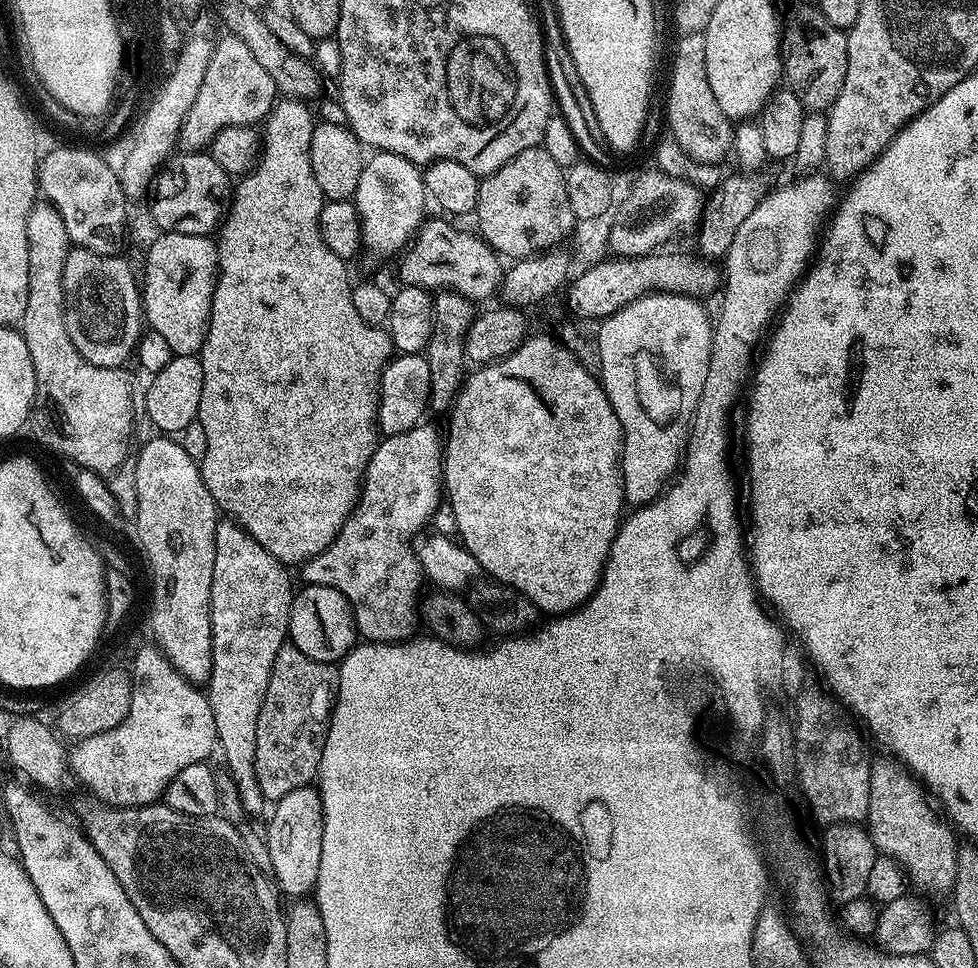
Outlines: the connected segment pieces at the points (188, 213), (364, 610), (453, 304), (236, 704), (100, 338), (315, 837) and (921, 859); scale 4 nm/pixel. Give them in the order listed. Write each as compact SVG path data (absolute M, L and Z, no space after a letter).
M207 151L184 152L173 155L160 169L150 192L150 211L161 232L212 236L228 211L233 191L228 172Z
M421 422L402 434L384 436L379 441L364 471L364 482L356 510L348 515L342 530L312 560L299 569L304 584L325 584L338 590L352 607L356 619L356 631L365 641L373 644L399 644L410 641L417 635L416 623L422 620L422 593L420 587L426 584L417 549L411 540L430 521L442 503L442 481L444 478L444 440L442 432L429 422Z
M440 290L435 293L434 307L436 309L436 321L434 330L428 345L424 347L422 355L430 366L430 394L429 405L433 409L447 413L451 409L460 389L464 387L466 371L464 364L469 363L466 354L466 342L464 335L478 315L478 308L472 300L453 290Z
M224 518L216 525L214 542L214 578L210 586L210 606L212 607L212 673L206 685L206 695L210 710L214 714L216 743L219 751L224 751L228 763L231 783L239 790L241 803L249 816L255 816L266 807L261 787L256 781L254 770L254 750L258 738L258 714L262 710L262 698L266 698L266 686L270 682L270 670L278 650L288 640L288 623L294 587L288 577L289 569L281 564L274 554L267 552L251 534L236 520Z
M73 247L66 258L62 290L66 330L82 358L103 368L127 365L127 360L133 359L142 331L142 292L134 286L127 259Z
M315 787L299 788L290 790L286 798L275 801L273 808L276 809L268 820L266 839L273 862L271 875L274 877L275 887L285 897L288 895L288 898L307 897L315 889L318 882L318 866L322 862L322 798Z
M876 758L872 760L872 769L870 770L870 806L868 807L866 817L866 829L876 844L877 853L894 856L907 872L907 875L911 879L913 876L922 887L933 888L936 892L947 893L956 880L956 850L958 841L956 841L955 834L957 835L957 833L945 823L939 811L936 813L932 809L933 801L930 799L925 785L899 759L891 759L878 760Z

